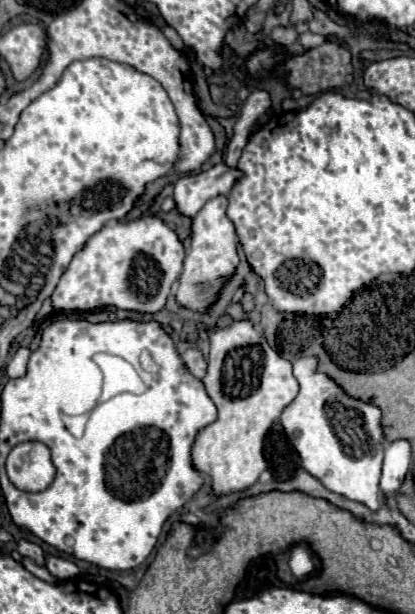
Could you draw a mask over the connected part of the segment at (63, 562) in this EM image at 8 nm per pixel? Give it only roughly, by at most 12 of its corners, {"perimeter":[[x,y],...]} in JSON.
{"perimeter":[[47,555],[45,567],[55,579],[79,575],[73,561]]}

